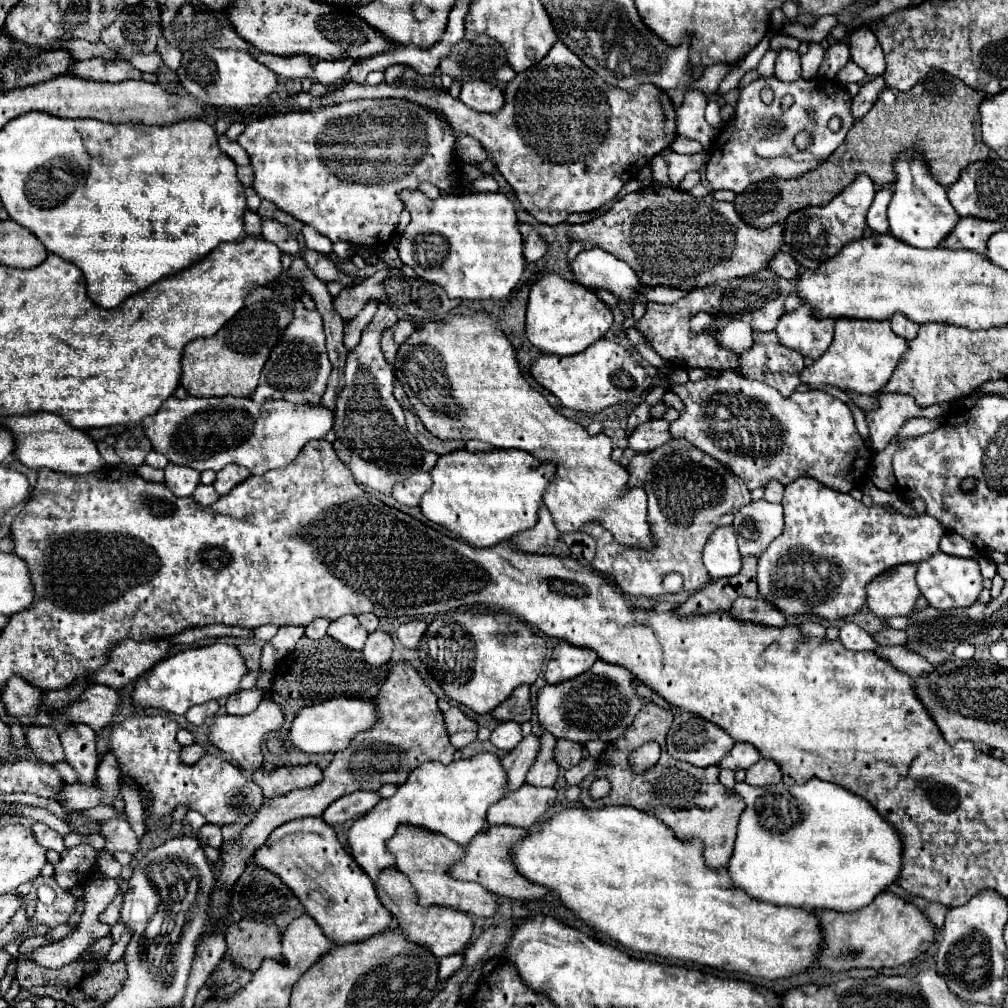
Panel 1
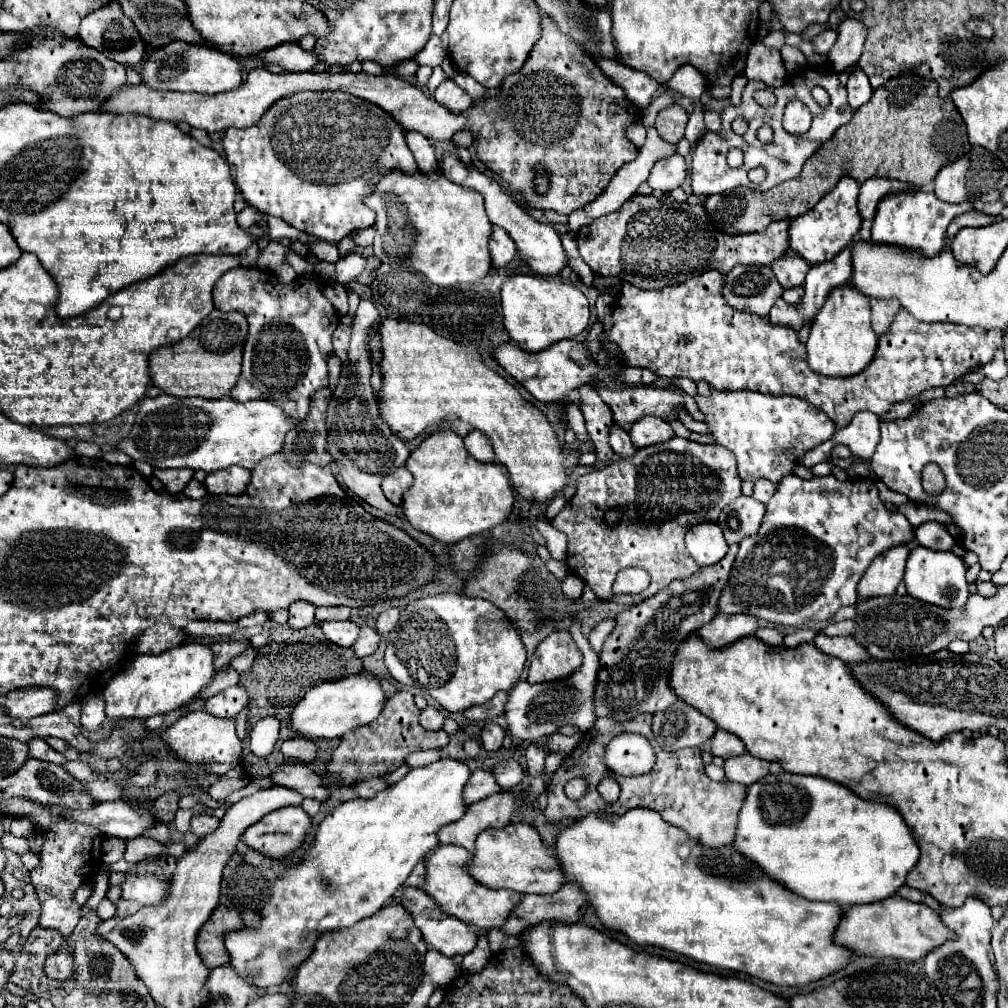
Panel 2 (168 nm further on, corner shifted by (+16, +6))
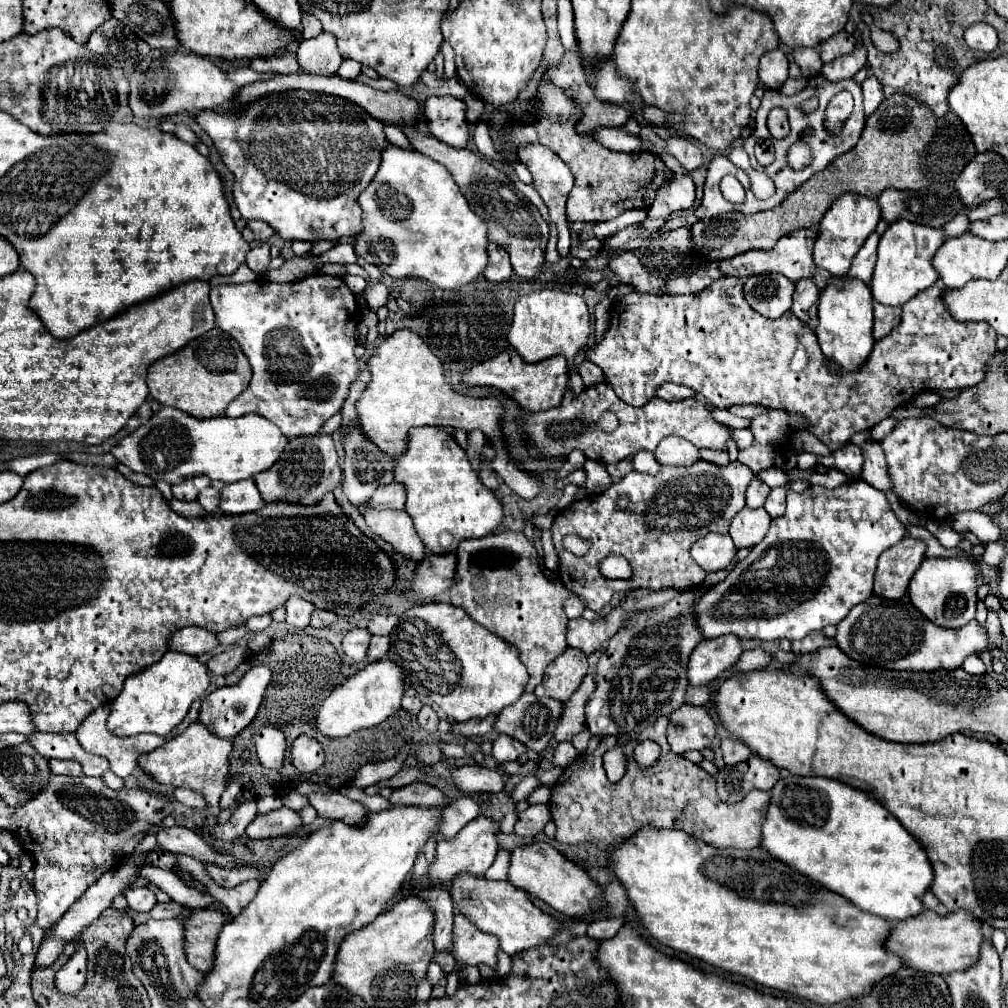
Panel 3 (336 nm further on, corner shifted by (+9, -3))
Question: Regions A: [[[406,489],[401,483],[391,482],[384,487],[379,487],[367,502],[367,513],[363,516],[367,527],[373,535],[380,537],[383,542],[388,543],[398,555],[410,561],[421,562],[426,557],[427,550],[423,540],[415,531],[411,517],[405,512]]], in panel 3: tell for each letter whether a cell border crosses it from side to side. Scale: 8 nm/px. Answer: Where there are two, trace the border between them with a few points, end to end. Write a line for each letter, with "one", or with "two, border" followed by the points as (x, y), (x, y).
A: two, border (368, 508), (401, 509), (404, 511)

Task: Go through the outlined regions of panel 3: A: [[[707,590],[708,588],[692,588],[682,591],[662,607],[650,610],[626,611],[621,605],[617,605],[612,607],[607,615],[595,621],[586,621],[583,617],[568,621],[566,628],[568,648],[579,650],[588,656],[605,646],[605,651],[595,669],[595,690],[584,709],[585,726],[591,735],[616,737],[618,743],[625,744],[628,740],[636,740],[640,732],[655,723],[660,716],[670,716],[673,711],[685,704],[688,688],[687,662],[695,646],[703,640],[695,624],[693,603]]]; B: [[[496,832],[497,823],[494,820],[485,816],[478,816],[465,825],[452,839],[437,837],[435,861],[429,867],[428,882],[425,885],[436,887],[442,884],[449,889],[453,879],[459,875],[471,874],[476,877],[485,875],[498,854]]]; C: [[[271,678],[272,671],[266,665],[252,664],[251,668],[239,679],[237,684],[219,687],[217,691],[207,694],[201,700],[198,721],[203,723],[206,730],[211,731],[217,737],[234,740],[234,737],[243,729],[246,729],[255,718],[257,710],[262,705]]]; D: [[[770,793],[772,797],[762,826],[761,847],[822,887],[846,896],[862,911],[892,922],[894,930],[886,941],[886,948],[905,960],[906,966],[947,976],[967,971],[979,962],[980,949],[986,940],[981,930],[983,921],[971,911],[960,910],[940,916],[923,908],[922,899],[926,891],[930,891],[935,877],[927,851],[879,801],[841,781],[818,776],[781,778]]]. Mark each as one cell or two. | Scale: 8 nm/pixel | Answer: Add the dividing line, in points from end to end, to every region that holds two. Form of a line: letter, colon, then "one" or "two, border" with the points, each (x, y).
A: two, border (641, 611), (635, 614), (625, 627), (620, 629), (603, 645)
B: one
C: one
D: two, border (924, 909), (916, 915), (893, 923)

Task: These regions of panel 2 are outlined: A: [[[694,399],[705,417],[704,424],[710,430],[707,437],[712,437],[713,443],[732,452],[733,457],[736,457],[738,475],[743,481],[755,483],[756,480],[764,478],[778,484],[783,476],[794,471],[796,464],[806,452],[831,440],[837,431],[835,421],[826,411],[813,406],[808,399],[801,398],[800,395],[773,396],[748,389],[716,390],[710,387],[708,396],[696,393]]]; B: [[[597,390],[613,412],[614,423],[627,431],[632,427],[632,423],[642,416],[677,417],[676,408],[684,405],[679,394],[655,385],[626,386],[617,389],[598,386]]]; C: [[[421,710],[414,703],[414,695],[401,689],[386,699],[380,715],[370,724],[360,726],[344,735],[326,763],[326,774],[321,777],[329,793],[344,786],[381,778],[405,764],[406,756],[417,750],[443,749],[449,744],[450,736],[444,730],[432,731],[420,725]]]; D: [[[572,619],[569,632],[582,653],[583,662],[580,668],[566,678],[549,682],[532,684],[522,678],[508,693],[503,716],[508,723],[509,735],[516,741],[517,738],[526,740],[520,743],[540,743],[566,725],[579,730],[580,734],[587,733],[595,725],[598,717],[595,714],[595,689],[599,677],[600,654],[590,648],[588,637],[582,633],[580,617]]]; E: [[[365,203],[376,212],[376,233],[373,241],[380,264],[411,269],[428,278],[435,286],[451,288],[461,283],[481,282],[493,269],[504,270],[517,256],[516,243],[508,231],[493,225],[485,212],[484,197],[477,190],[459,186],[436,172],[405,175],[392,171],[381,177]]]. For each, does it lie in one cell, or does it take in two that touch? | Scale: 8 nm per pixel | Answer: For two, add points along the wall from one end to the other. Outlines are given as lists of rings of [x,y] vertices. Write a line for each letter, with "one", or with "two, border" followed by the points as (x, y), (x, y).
A: one
B: one
C: one
D: one
E: two, border (493, 225), (488, 244), (493, 268)

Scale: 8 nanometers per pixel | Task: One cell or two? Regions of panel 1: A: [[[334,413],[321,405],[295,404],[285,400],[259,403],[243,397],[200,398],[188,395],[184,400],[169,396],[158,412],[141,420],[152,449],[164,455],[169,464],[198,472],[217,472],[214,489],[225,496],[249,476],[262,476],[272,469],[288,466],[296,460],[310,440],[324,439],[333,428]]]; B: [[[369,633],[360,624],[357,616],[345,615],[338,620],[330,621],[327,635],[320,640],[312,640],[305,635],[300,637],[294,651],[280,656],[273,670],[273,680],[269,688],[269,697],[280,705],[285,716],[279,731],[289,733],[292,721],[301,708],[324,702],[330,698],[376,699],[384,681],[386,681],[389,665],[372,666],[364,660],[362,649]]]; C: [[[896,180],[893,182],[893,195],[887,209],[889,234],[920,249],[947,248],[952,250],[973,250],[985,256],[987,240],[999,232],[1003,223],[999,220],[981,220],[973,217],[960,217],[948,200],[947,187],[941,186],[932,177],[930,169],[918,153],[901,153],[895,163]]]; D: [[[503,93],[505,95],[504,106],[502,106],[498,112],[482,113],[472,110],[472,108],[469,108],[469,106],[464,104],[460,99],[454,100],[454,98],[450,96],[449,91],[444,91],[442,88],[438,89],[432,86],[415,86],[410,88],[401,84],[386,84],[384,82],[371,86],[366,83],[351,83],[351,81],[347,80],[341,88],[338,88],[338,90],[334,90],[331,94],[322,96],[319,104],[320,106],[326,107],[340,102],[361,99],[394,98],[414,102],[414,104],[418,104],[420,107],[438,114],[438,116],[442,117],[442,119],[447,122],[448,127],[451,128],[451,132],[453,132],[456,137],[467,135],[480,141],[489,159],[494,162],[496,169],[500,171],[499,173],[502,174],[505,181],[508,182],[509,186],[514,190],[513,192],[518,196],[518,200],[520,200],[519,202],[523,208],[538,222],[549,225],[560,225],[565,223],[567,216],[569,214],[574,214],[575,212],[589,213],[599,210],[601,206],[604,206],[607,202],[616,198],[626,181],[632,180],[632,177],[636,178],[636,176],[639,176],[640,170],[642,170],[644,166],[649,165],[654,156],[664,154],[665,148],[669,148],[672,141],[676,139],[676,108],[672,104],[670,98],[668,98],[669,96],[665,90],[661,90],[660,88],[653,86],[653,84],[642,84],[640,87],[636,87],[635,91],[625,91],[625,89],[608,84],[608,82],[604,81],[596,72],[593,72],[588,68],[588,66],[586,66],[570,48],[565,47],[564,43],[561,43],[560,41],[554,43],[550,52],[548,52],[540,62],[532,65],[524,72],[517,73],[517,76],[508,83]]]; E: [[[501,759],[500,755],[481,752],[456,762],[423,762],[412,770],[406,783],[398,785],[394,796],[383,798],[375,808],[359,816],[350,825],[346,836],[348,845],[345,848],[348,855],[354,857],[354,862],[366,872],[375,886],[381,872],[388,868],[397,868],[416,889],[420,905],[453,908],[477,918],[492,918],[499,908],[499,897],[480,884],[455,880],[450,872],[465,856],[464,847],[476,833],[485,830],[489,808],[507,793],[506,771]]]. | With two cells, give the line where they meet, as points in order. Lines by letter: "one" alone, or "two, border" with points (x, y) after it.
A: two, border (217, 473), (228, 463), (236, 463), (244, 466), (251, 474)
B: two, border (327, 635), (330, 635), (344, 646), (360, 651)
C: two, border (961, 217), (951, 232), (940, 243), (941, 246)
D: one
E: two, border (463, 847), (440, 833), (416, 826), (401, 825), (386, 842), (397, 867)

